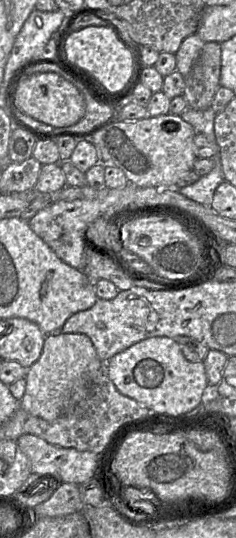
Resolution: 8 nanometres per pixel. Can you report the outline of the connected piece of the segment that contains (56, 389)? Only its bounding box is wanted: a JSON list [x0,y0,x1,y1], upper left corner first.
[19,331,102,422]

